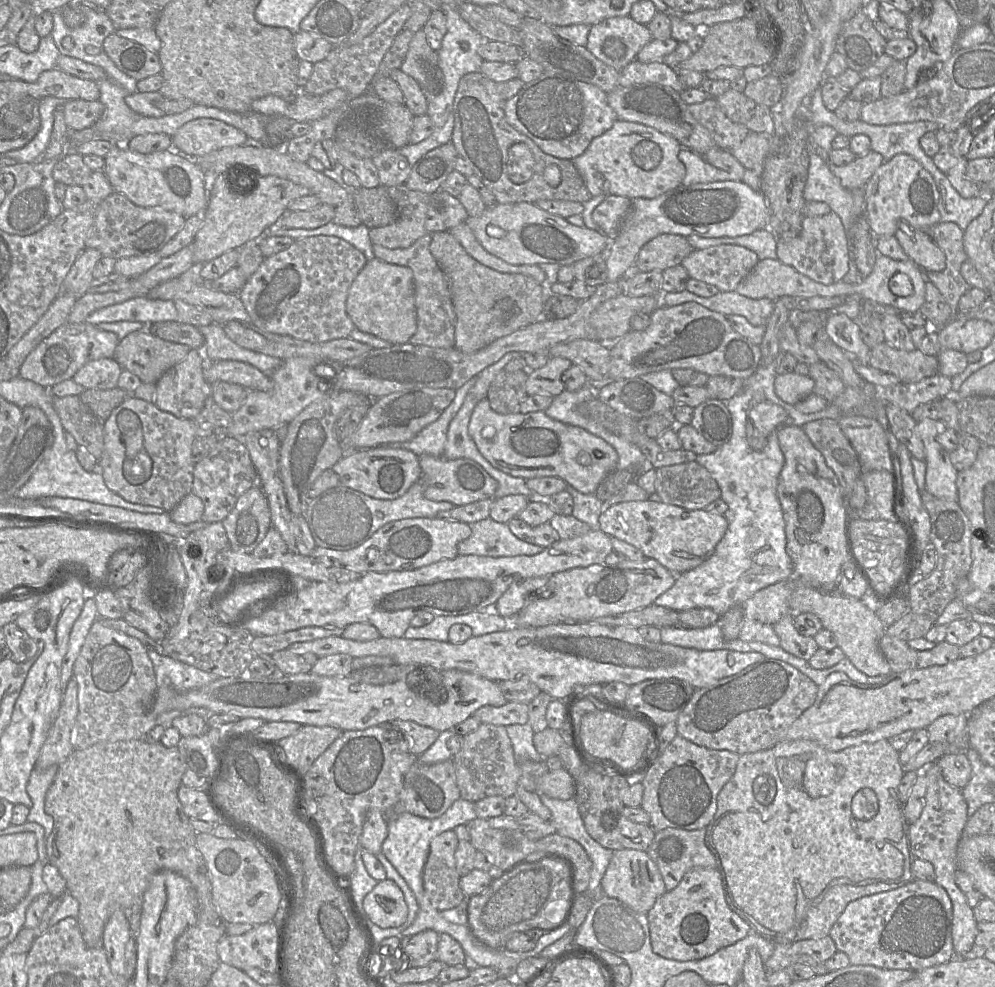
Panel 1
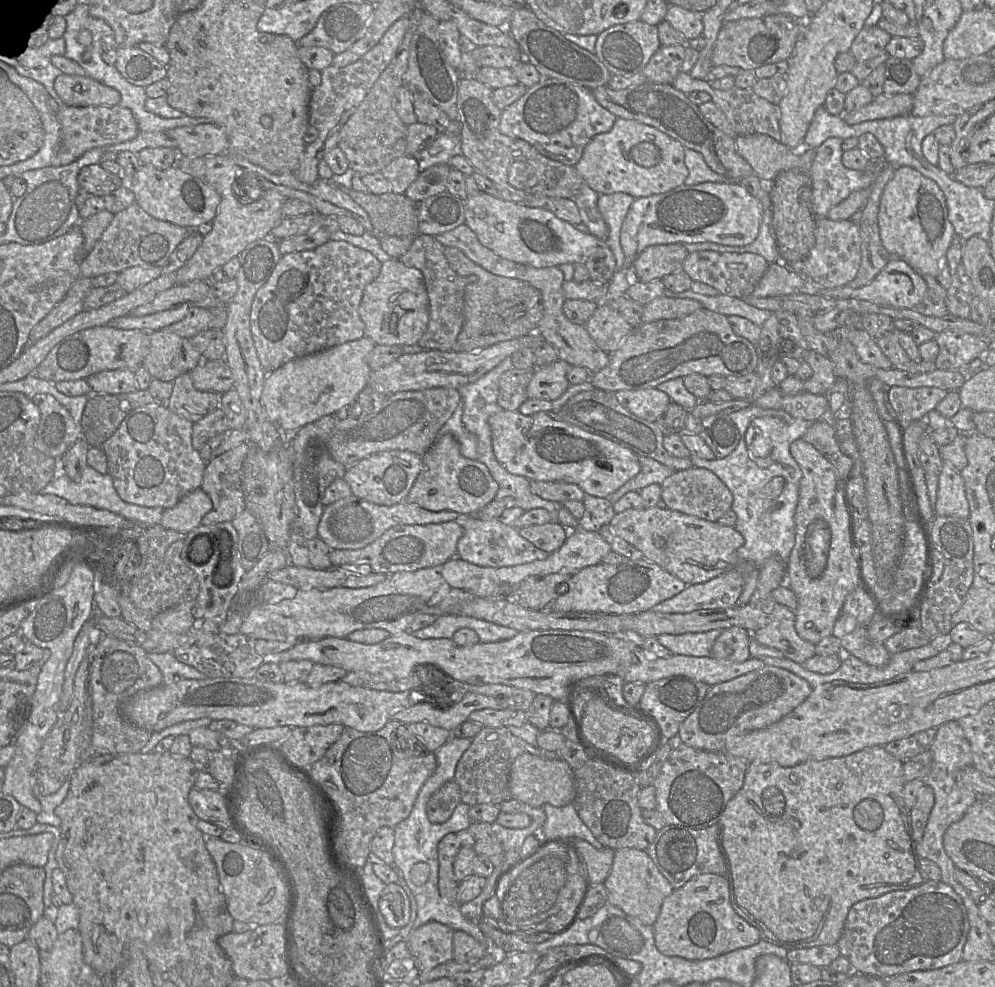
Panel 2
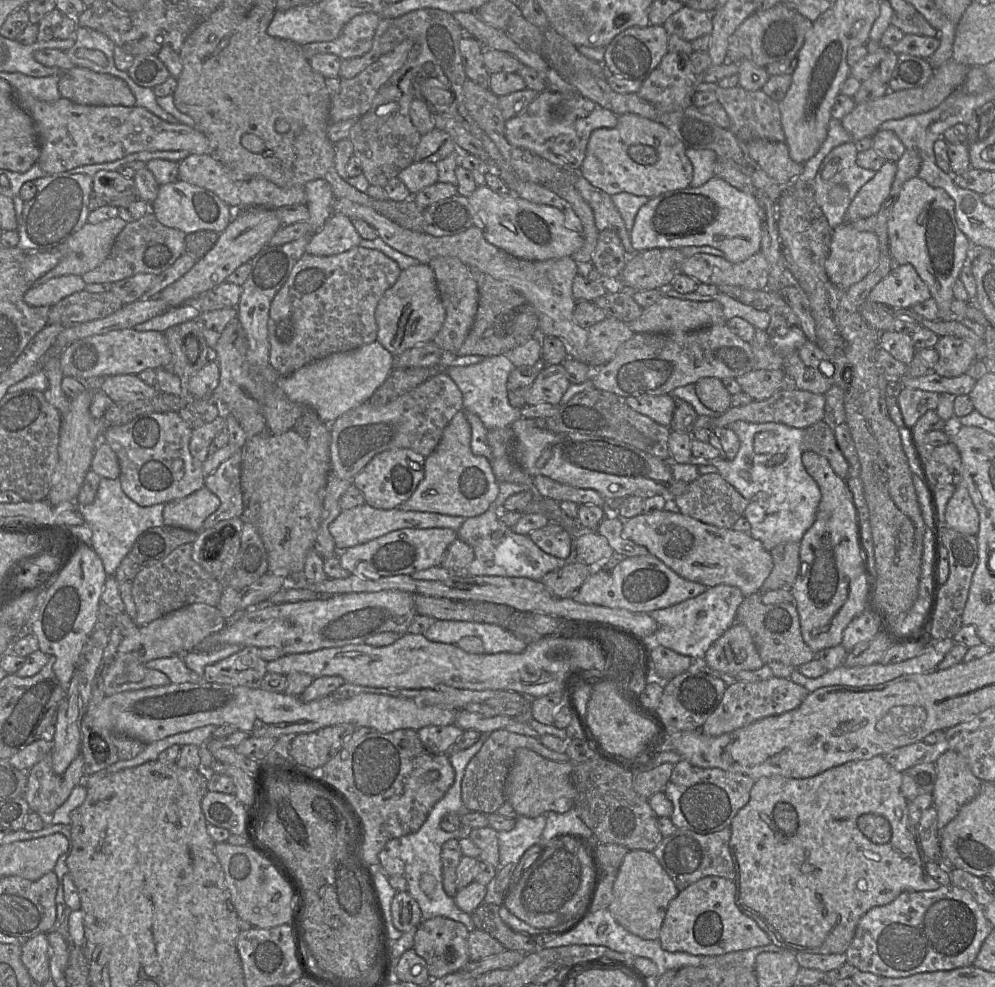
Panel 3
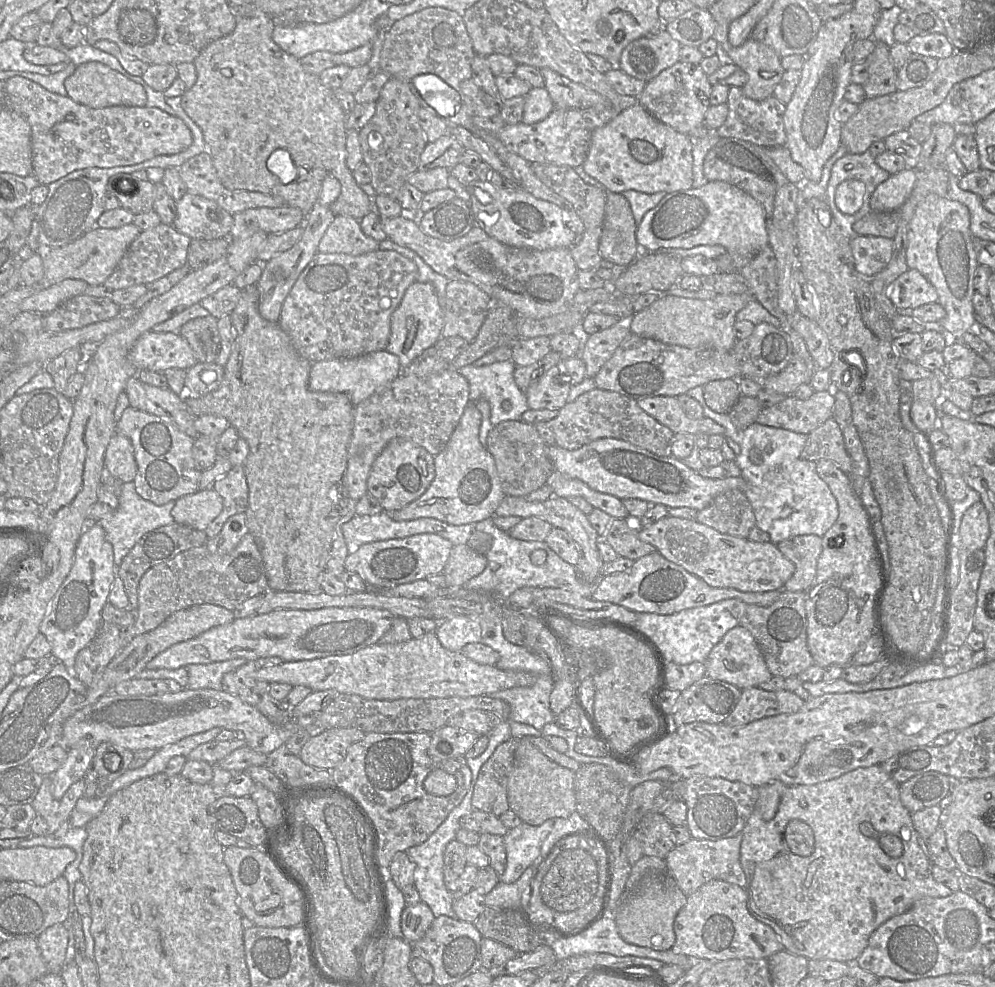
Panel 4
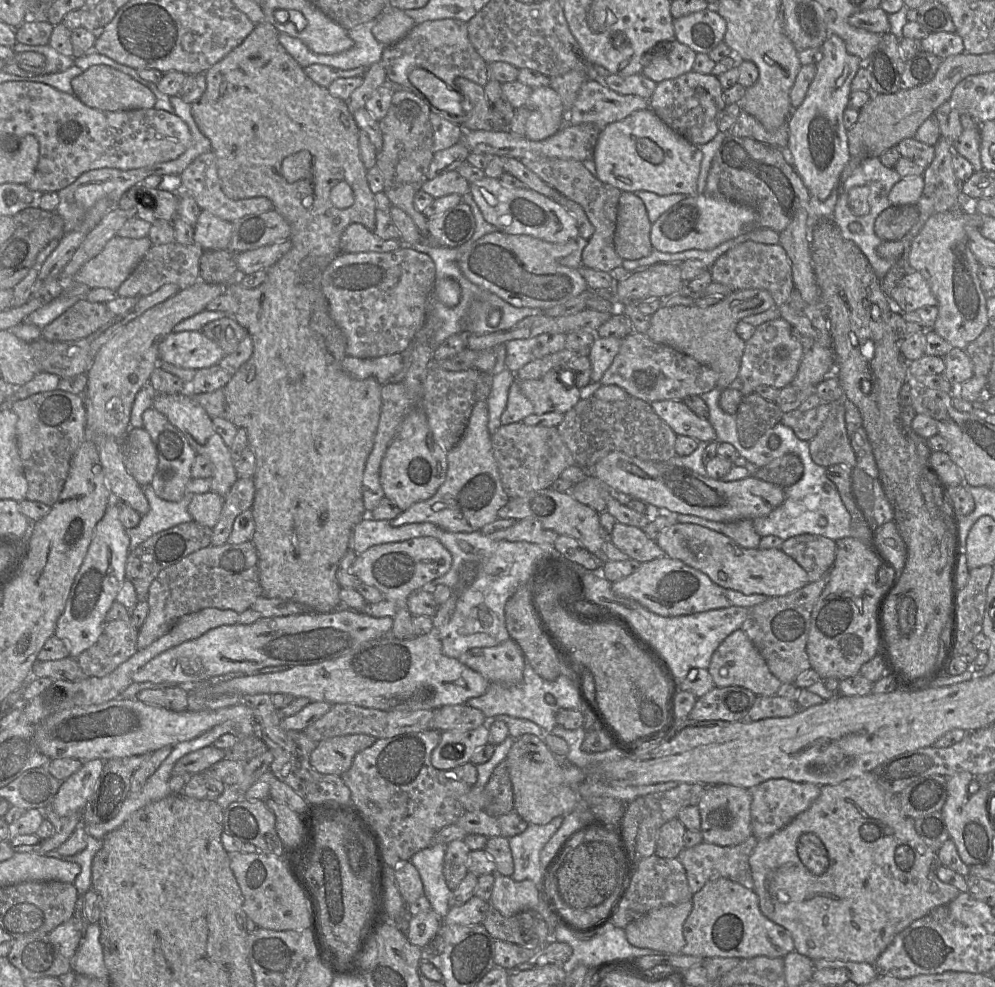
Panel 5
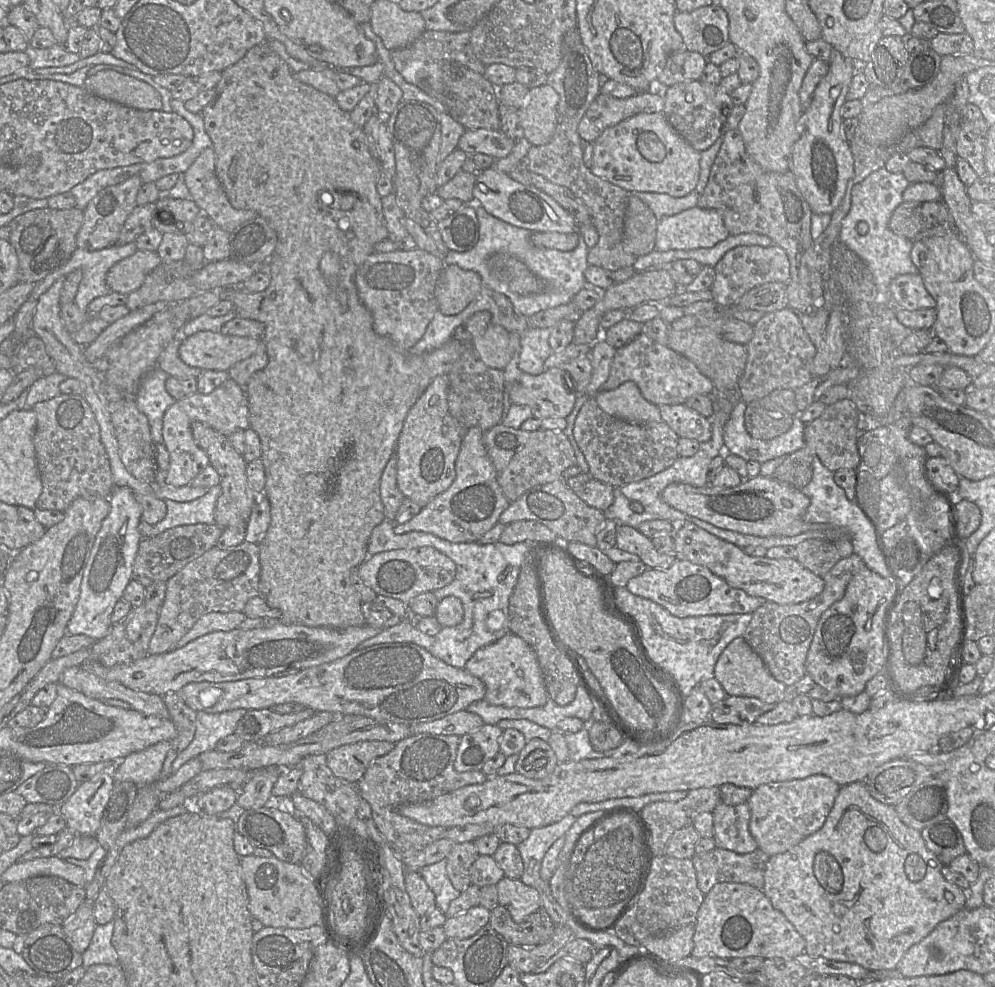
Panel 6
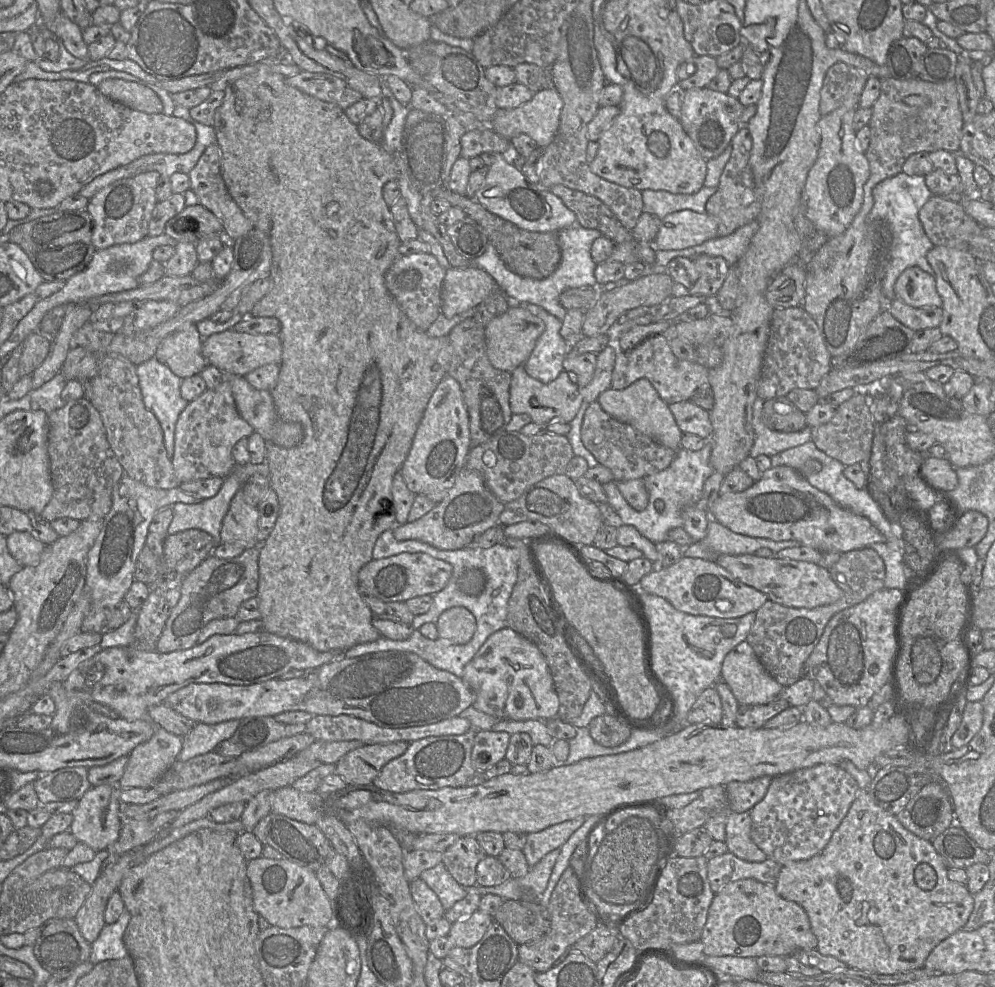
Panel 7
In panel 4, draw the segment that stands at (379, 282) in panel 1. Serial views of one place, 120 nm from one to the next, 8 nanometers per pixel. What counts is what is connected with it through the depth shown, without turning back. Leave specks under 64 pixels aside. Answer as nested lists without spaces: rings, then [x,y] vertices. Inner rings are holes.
[[[417,280],[407,288],[400,304],[391,315],[390,338],[386,351],[399,357],[402,371],[442,337],[443,327],[444,311],[434,286]]]

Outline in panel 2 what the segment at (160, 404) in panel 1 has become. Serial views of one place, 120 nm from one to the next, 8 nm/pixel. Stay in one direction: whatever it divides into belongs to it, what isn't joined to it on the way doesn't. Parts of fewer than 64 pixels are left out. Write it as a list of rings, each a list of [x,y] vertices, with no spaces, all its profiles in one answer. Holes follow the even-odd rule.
[[[191,372],[181,374],[172,381],[171,396],[165,405],[175,414],[195,423],[219,408],[219,394],[199,391],[192,383]]]

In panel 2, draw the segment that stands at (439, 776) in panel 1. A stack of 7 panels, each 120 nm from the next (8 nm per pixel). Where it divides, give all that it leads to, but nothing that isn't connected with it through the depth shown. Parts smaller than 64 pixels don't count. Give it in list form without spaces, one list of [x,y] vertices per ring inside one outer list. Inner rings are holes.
[[[454,779],[446,782],[431,795],[426,804],[426,814],[429,821],[434,824],[446,822],[460,802],[457,782]]]

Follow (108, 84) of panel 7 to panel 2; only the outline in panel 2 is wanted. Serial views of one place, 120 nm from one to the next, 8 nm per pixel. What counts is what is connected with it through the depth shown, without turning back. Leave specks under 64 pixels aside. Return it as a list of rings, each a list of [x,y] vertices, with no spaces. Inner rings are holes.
[[[58,75],[53,88],[63,104],[68,106],[116,106],[120,93],[87,75]]]

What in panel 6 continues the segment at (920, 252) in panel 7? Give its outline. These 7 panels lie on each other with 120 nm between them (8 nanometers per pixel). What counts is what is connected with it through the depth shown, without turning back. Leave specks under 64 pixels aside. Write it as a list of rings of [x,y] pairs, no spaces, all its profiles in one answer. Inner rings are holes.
[[[885,167],[870,173],[861,182],[854,184],[851,192],[851,207],[841,223],[839,241],[855,252],[868,266],[873,274],[880,304],[894,307],[890,284],[897,276],[919,274],[911,259],[914,242],[906,237],[896,235],[889,228],[893,211],[904,202],[903,191],[909,186],[901,172],[891,173]],[[866,222],[868,232],[859,234],[857,224]]]

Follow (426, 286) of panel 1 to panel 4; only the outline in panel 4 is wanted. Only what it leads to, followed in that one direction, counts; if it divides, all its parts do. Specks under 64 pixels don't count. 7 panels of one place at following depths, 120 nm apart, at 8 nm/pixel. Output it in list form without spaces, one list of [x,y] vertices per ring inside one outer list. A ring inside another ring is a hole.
[[[449,280],[444,299],[442,337],[459,336],[472,342],[491,306],[492,298],[471,282]]]

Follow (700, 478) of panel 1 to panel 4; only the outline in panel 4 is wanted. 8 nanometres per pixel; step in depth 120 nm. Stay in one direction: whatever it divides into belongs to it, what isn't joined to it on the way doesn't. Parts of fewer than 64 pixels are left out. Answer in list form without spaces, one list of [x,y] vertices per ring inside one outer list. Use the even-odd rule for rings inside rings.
[[[735,489],[716,496],[708,506],[697,512],[695,520],[721,533],[742,538],[748,538],[750,530],[756,526],[756,519],[750,502],[742,491]]]

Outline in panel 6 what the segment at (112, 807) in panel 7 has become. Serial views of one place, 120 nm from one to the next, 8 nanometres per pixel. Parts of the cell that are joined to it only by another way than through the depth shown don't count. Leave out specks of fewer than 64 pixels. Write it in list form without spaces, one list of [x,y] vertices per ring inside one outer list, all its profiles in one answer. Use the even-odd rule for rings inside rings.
[[[104,772],[80,783],[75,793],[57,809],[67,821],[67,827],[78,835],[95,836],[114,782],[112,773]]]

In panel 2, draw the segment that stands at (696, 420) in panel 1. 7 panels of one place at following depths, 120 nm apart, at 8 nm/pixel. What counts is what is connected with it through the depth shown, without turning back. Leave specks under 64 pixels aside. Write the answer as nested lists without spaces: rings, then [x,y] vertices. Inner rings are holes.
[[[719,412],[701,420],[703,431],[711,439],[716,458],[730,455],[738,446],[740,433],[729,414]]]

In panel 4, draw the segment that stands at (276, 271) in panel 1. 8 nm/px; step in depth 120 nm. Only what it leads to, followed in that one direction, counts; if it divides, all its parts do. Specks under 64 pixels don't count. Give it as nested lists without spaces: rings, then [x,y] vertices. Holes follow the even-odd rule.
[[[379,249],[358,256],[318,252],[285,298],[277,324],[288,335],[296,353],[311,363],[386,350],[390,338],[391,315],[407,288],[417,281],[417,276],[415,262],[392,250]]]

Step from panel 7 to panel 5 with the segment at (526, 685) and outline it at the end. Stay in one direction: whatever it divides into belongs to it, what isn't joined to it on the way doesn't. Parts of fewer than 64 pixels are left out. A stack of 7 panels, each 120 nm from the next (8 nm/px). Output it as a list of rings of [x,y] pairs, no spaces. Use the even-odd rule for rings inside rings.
[[[511,638],[494,647],[469,649],[458,659],[490,683],[506,686],[521,683],[527,663],[522,649]]]

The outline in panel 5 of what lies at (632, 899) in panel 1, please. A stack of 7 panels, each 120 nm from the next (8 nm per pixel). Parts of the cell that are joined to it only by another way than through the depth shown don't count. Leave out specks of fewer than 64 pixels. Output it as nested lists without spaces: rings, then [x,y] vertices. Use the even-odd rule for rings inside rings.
[[[692,901],[653,909],[624,928],[626,938],[638,948],[680,954],[685,945],[683,924],[691,910]]]

